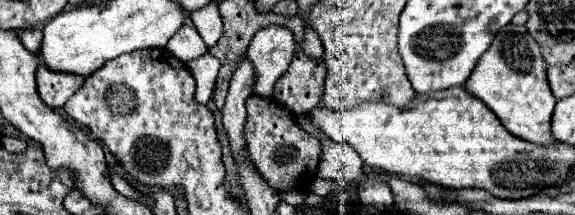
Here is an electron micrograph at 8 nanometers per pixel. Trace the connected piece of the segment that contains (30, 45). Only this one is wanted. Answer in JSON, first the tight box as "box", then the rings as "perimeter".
{"box":[19,28,43,56],"perimeter":[[[39,28],[21,30],[21,32],[19,32],[19,38],[21,38],[21,42],[25,44],[25,48],[27,48],[33,56],[39,56],[39,50],[41,50],[41,38],[43,38],[43,32],[41,32]]]}

